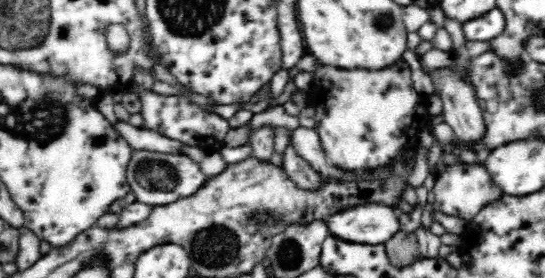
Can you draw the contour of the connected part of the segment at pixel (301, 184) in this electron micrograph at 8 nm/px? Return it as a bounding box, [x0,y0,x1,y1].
[284,146,323,190]

